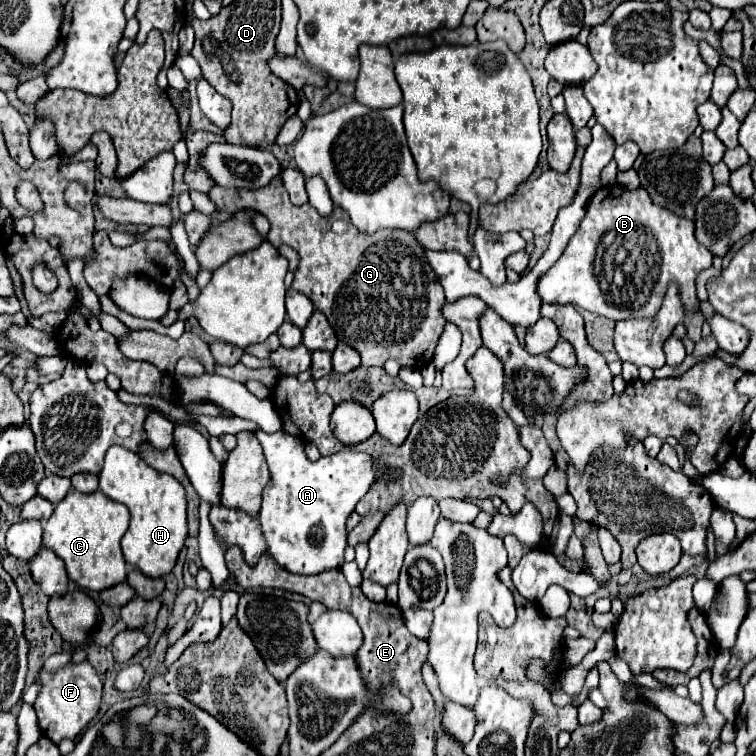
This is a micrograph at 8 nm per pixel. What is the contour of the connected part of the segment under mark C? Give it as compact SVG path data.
M70 491L54 509L54 513L50 515L50 519L46 521L44 527L44 547L52 549L64 563L66 563L66 571L68 577L78 583L82 589L88 591L104 591L108 587L114 587L118 583L122 583L126 579L126 569L124 569L124 557L122 557L122 549L120 549L120 539L128 529L128 521L130 521L130 511L126 509L126 505L112 501L110 497L106 497L102 491L94 491L94 493L78 493L78 491Z

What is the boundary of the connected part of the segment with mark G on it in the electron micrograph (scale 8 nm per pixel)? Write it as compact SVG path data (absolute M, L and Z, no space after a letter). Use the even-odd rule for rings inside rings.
M276 175L264 189L224 189L220 185L214 185L208 191L208 197L214 201L218 211L236 213L240 209L254 209L262 213L270 221L270 243L274 247L286 243L300 253L300 267L294 273L292 287L304 293L314 303L314 307L328 317L332 329L336 331L336 337L360 353L364 367L382 367L388 359L396 359L400 365L420 369L432 361L436 341L446 323L442 315L446 299L436 273L424 257L422 245L414 239L412 233L380 229L374 235L368 235L364 231L358 231L352 225L348 213L344 213L340 207L334 207L330 217L322 217L309 202L300 207L292 205L288 191L280 181L280 175Z

